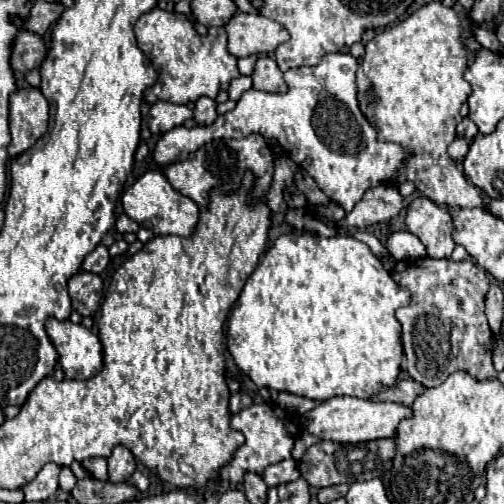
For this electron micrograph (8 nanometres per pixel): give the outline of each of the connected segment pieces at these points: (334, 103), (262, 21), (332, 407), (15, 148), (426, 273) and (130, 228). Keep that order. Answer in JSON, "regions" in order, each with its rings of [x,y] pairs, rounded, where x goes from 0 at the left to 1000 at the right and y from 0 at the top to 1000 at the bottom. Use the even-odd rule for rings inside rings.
{"regions":[[[[673,103],[645,107],[629,131],[577,135],[565,143],[565,163],[573,171],[569,187],[534,187],[498,175],[482,183],[458,222],[438,226],[419,250],[351,250],[323,266],[308,286],[300,321],[308,329],[363,321],[415,278],[486,274],[498,262],[514,262],[526,274],[546,270],[577,317],[593,321],[625,353],[649,393],[673,401],[692,421],[728,373],[772,365],[808,310],[788,286],[752,286],[744,254],[716,226],[704,171],[708,131],[696,107]]],[[[470,24],[446,56],[454,71],[450,99],[466,115],[538,107],[554,87],[573,79],[573,63],[546,40],[526,36],[522,28]]],[[[665,786],[629,802],[617,817],[605,821],[605,853],[633,873],[657,873],[665,881],[712,881],[712,877],[784,865],[788,841],[812,825],[815,810],[800,802],[716,794],[700,786]]],[[[38,175],[18,190],[18,310],[62,294],[89,262],[97,238],[97,206],[77,175]]],[[[827,512],[827,516],[796,516],[780,528],[776,548],[788,563],[815,575],[815,603],[808,611],[788,615],[788,631],[800,647],[800,698],[808,714],[808,738],[819,754],[835,758],[843,770],[871,766],[887,754],[891,742],[923,734],[942,754],[978,754],[986,750],[986,734],[974,714],[974,655],[958,619],[958,595],[970,575],[966,540],[946,532],[935,516],[863,516],[863,512]]],[[[248,425],[232,433],[232,444],[228,444],[228,448],[232,448],[232,456],[236,456],[240,464],[252,464],[252,460],[272,464],[272,456],[276,456],[276,444],[272,444],[268,437],[260,437],[256,429],[248,429]]]]}

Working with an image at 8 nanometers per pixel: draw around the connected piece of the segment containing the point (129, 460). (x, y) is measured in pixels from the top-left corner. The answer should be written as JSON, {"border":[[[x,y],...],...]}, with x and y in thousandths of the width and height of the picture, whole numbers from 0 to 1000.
{"border":[[[232,885],[216,905],[216,952],[224,960],[248,956],[268,933],[268,909],[248,885]]]}

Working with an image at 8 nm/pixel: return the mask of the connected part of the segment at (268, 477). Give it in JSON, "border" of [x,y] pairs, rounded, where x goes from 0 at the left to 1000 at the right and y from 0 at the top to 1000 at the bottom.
{"border":[[[569,909],[562,917],[550,917],[550,921],[538,921],[526,940],[522,940],[522,952],[530,964],[554,964],[554,960],[569,960],[569,956],[581,956],[589,952],[597,940],[589,933],[589,917],[581,909]]]}

